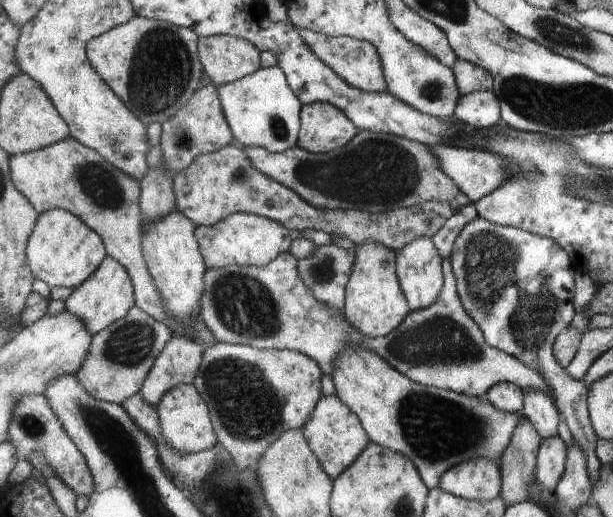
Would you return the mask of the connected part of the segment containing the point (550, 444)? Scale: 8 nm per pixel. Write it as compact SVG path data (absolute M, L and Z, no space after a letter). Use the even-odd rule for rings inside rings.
M557 434L541 441L538 447L534 479L546 492L553 491L566 465L566 447Z

